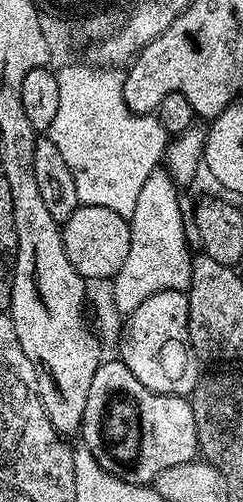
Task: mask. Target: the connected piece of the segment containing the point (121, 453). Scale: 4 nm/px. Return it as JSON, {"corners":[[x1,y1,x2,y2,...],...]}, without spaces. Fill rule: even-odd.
{"corners":[[120,360,102,361,95,372,79,438,108,474,138,484,152,483,163,468,194,461,199,454,192,401,185,396,151,392]]}

